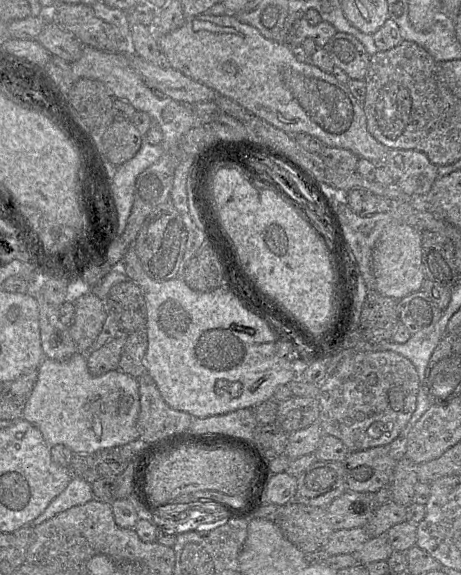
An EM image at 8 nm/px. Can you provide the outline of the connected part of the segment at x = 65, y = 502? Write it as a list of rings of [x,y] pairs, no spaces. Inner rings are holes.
[[[73,476],[67,487],[32,521],[32,525],[37,526],[62,511],[92,500],[94,496],[91,484],[79,476]]]

